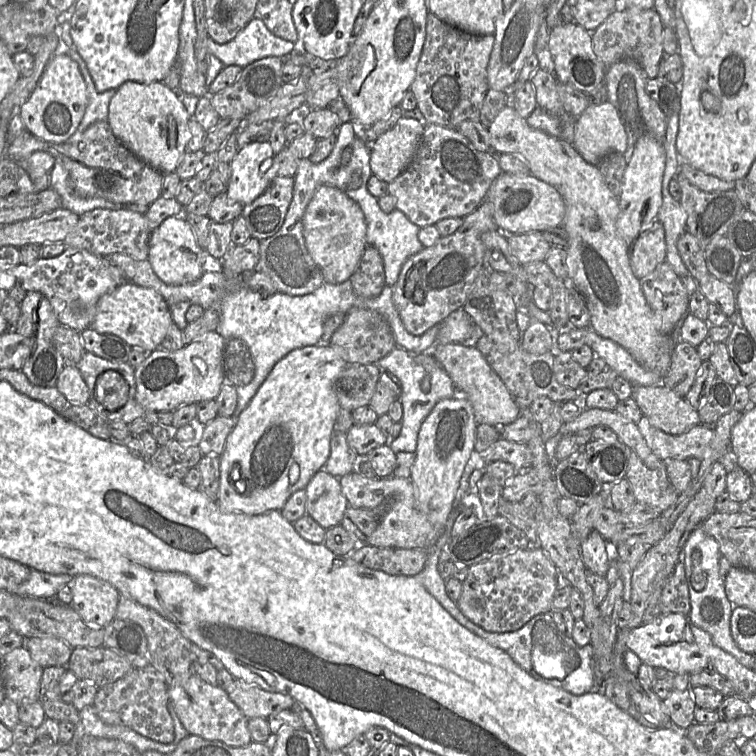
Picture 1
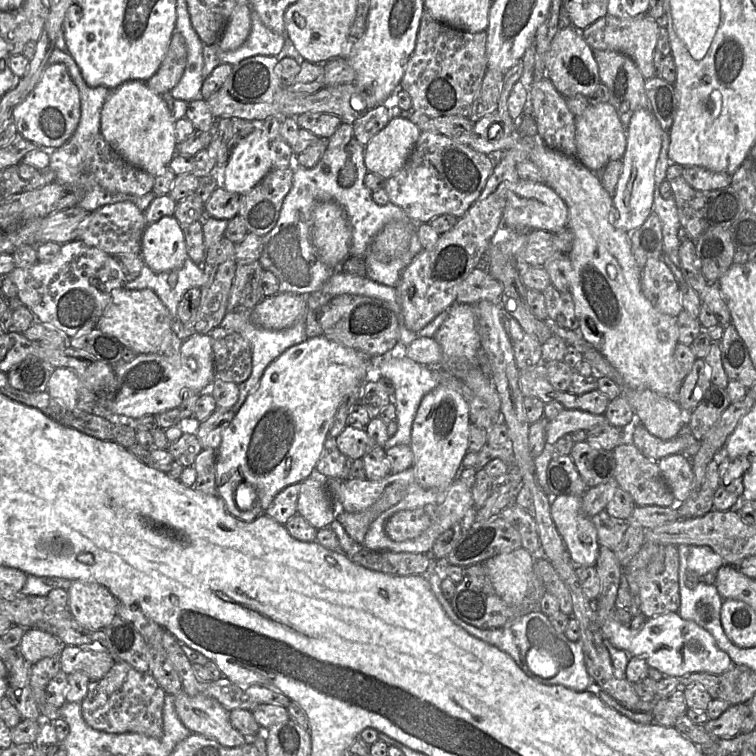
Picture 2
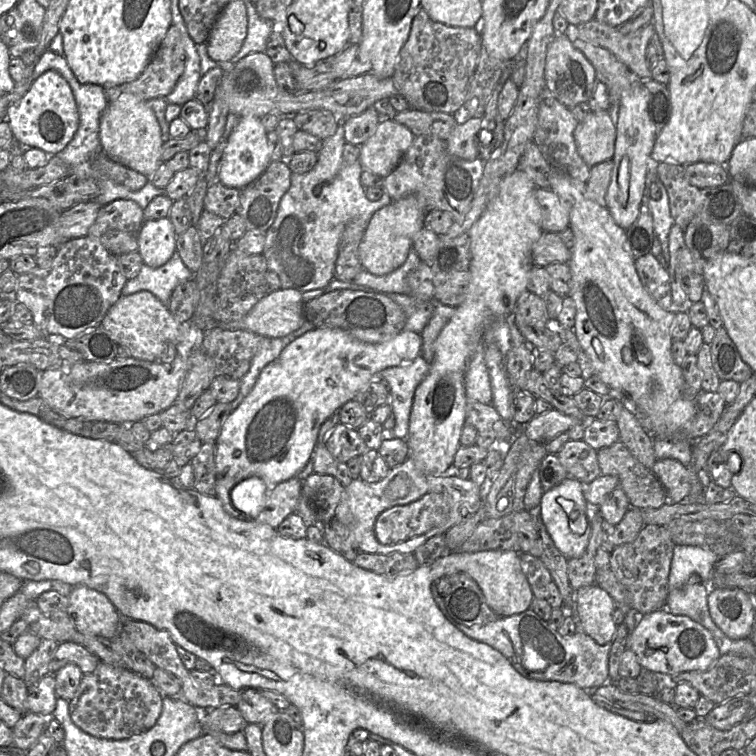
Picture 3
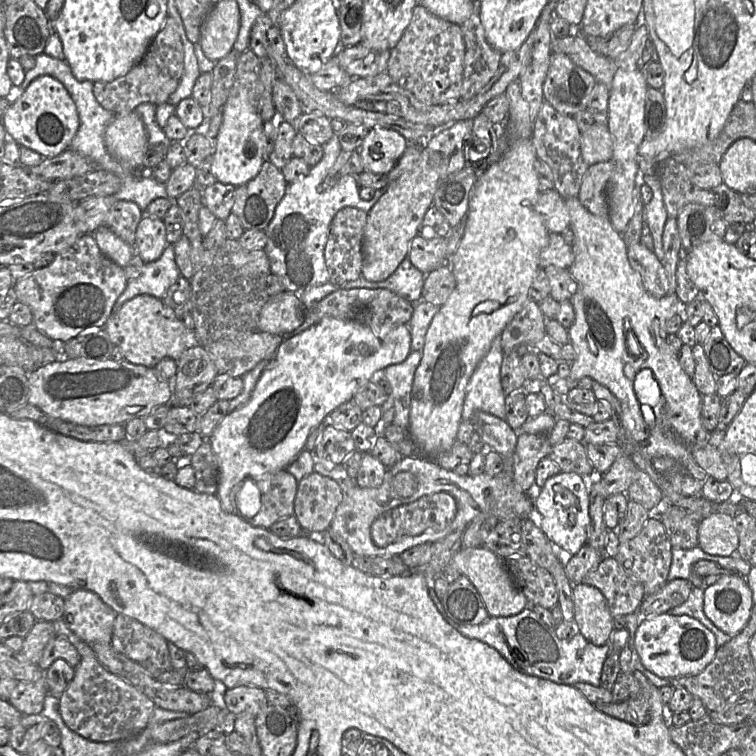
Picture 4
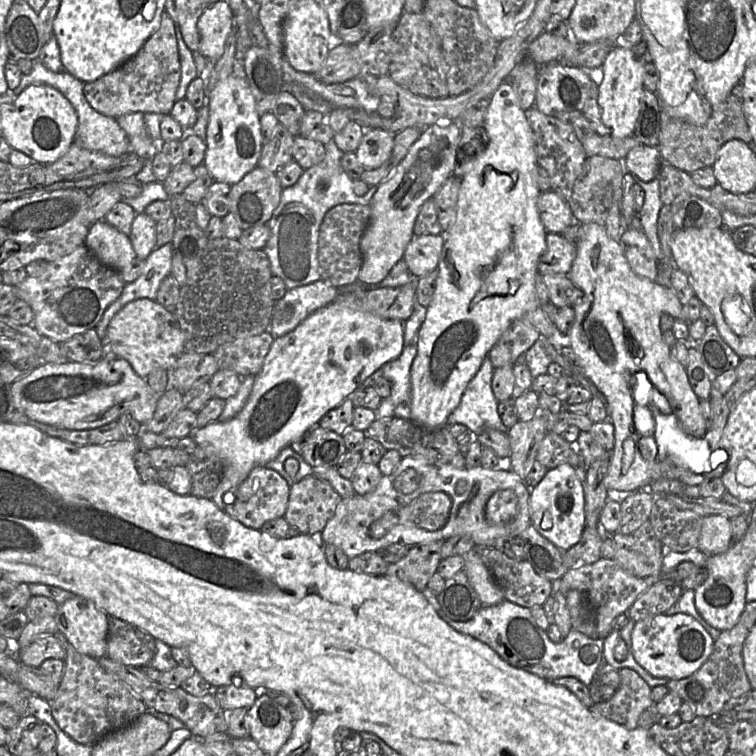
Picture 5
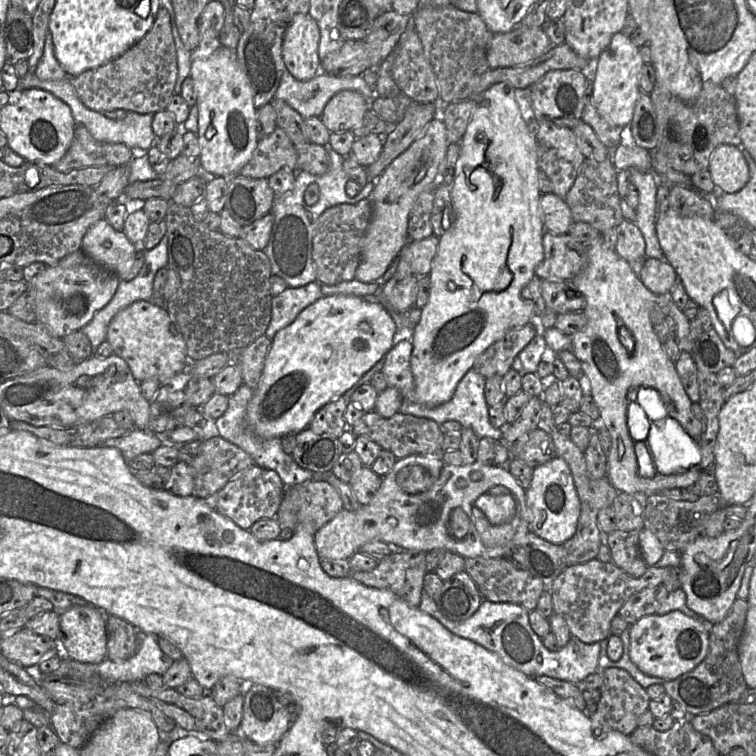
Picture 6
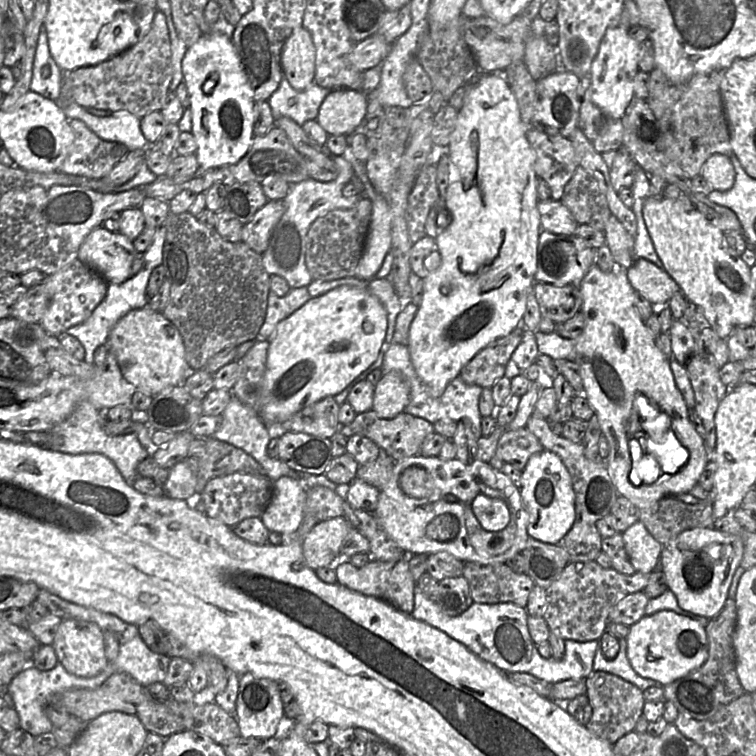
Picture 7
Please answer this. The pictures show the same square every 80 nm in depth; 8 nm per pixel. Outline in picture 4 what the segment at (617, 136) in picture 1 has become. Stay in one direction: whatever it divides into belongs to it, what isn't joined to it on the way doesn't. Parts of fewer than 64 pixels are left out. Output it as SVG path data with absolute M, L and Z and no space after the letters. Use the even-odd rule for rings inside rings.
M594 122L588 130L581 133L580 149L584 161L589 166L611 160L613 156L613 142L607 124Z

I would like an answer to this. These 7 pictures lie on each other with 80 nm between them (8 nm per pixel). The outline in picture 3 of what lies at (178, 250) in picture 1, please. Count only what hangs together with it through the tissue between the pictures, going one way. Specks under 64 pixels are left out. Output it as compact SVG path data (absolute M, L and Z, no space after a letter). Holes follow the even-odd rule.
M168 217L145 220L139 232L137 252L145 265L158 268L175 254L176 240L174 226Z

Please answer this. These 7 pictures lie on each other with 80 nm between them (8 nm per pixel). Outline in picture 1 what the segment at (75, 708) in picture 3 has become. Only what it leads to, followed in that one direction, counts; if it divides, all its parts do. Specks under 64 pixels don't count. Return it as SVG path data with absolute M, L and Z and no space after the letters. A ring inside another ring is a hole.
M150 664L144 668L132 668L116 682L98 688L92 707L104 723L125 726L144 737L170 743L174 739L174 724L167 703L167 685L162 675Z

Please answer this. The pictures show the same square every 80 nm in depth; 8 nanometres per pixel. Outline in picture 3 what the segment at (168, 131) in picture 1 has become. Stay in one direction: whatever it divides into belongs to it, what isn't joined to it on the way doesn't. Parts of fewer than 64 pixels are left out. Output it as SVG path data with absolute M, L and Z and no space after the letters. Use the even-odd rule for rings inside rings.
M123 93L116 100L108 102L100 118L99 139L103 153L111 160L151 177L162 163L161 150L165 140L156 115L146 101L148 100L142 100L134 94Z

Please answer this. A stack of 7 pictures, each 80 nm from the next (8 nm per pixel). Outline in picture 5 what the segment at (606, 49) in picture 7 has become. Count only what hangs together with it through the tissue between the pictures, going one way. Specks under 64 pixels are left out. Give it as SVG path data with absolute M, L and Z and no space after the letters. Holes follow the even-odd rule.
M616 45L601 66L603 80L599 85L598 104L602 121L611 130L612 137L623 139L634 134L644 91L644 66L645 64L635 55L632 47L622 45Z

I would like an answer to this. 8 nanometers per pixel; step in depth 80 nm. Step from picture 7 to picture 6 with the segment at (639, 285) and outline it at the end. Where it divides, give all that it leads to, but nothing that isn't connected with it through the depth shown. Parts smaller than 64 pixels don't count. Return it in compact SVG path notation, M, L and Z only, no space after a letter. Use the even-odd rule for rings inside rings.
M647 258L638 274L644 286L656 295L670 293L678 280L673 267L665 261Z

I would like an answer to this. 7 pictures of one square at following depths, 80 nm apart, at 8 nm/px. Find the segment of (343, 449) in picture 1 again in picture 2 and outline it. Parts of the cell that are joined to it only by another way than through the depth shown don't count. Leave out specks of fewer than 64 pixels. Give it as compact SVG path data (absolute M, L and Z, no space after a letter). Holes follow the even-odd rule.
M327 437L316 465L316 471L326 478L346 480L351 475L351 462L337 447L336 438Z

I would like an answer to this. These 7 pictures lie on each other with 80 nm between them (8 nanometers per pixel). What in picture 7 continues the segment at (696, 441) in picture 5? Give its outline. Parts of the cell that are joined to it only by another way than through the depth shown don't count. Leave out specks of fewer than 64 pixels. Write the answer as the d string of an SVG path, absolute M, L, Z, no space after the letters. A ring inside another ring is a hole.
M666 418L659 421L660 423L641 421L646 432L644 443L648 449L647 453L657 461L659 474L673 475L687 463L689 451L681 445L675 433L668 427Z

